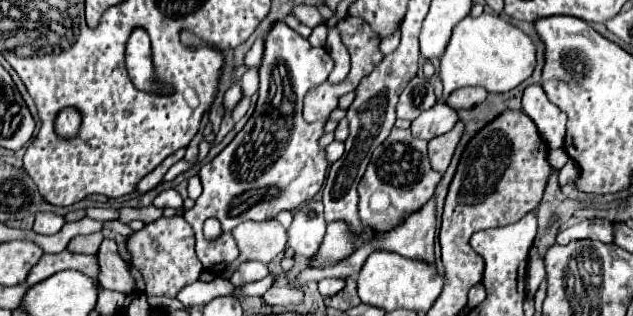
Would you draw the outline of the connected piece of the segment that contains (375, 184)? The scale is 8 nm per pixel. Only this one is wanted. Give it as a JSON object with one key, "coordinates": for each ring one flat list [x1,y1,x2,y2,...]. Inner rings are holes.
{"coordinates":[[393,127,389,137,375,149,373,161,369,163,363,175,363,185,359,185,359,215,363,225,369,231,379,231,379,233,395,229,399,223,403,223,407,215,411,215,413,211,419,211,433,197,441,177,443,173,435,171,429,163,427,141,413,137,409,129,405,131,405,129],[375,191,383,191,391,197,391,205,385,209,385,213,373,213,369,209,369,197]]}

